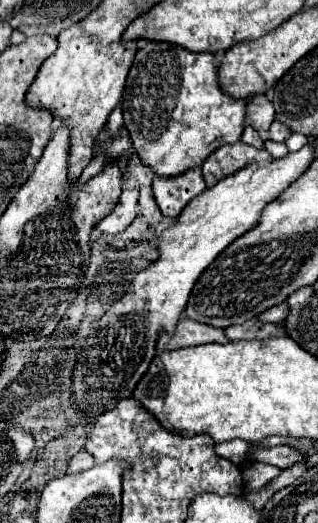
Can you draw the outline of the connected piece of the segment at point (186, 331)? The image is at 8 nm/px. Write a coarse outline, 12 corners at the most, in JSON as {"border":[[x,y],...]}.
{"border":[[177,321],[175,333],[159,333],[155,349],[181,349],[203,343],[227,343],[223,329]]}

